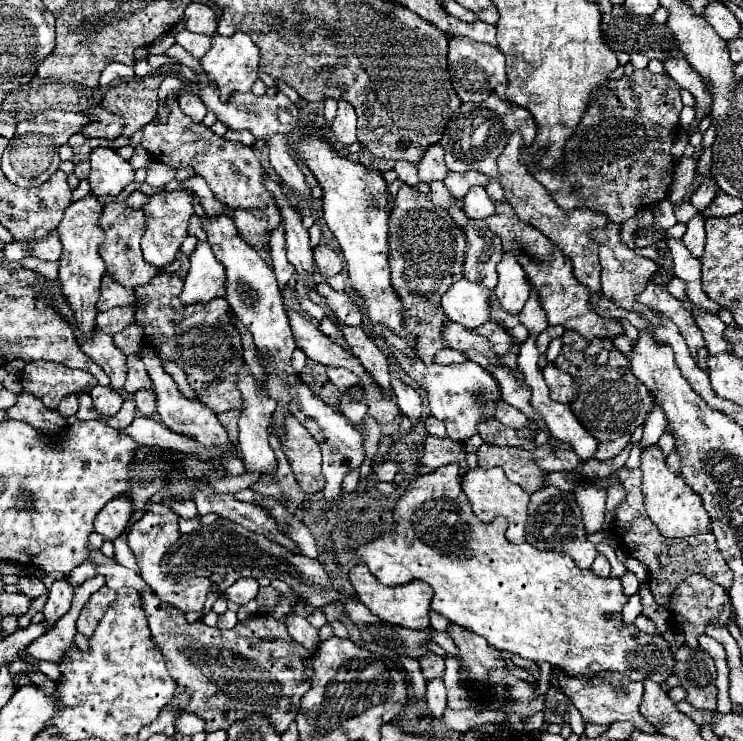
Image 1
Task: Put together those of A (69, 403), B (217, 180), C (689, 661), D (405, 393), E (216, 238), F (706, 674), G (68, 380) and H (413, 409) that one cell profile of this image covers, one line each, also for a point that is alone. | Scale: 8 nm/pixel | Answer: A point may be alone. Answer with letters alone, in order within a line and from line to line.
A
B
C F
D H
E
G

